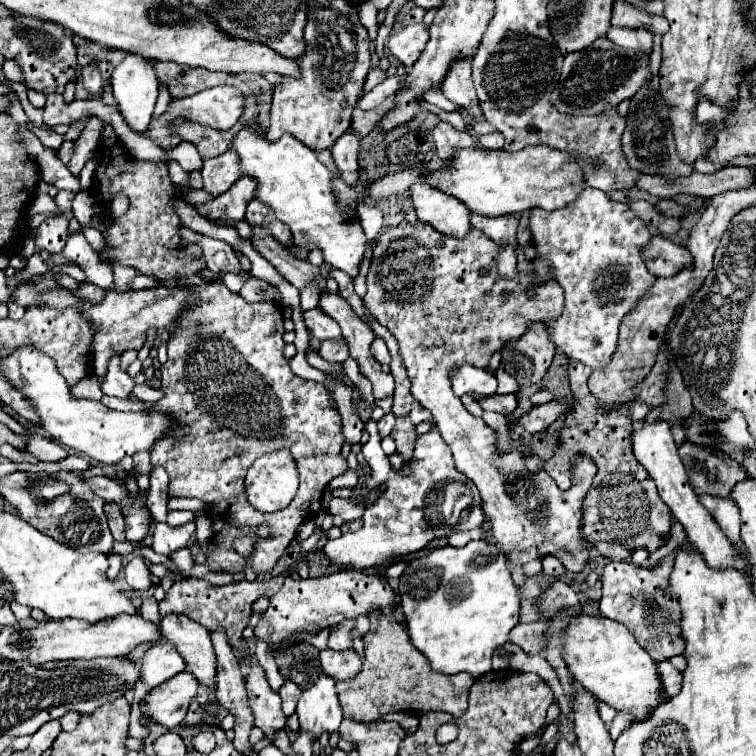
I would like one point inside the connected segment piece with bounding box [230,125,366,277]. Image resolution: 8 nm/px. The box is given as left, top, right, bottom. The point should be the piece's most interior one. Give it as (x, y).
(289, 179)

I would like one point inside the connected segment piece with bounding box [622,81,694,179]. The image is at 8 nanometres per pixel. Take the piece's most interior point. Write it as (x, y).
(648, 142)

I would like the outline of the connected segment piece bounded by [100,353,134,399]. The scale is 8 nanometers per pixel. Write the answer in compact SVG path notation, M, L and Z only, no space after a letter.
M120 353L112 355L108 361L108 369L104 379L100 381L100 387L106 395L114 395L114 397L128 397L128 393L134 387L134 381L128 377L126 371L120 369Z

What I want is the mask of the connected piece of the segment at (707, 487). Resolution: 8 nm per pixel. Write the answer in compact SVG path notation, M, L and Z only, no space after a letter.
M684 443L678 447L678 455L686 467L688 481L698 495L730 499L734 485L750 479L740 463L700 445Z

